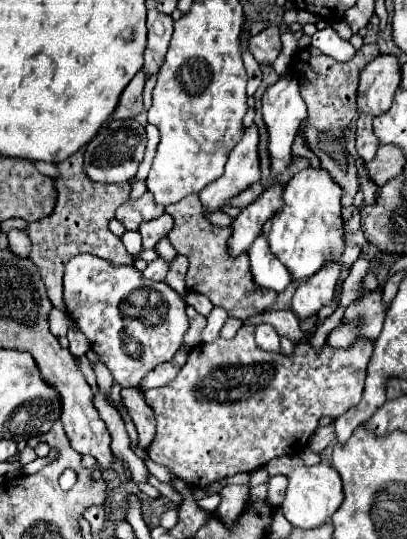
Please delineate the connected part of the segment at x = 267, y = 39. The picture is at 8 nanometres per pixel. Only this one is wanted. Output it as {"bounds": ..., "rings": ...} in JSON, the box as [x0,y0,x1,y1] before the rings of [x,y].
{"bounds":[249,25,281,65],"rings":[[[271,25],[265,31],[261,31],[259,35],[251,37],[249,49],[261,65],[273,65],[275,59],[279,57],[279,51],[281,51],[281,39],[279,37],[281,37],[281,31],[277,25]]]}

